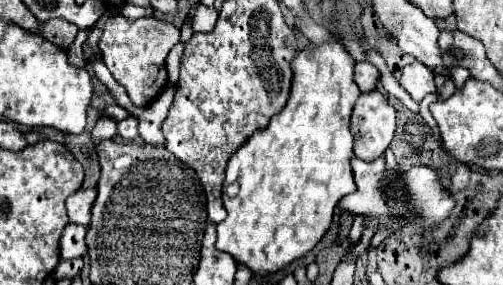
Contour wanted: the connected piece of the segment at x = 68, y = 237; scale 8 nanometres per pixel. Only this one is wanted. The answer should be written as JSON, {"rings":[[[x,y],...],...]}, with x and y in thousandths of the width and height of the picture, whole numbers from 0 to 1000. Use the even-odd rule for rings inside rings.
{"rings":[[[135,782],[127,796],[123,832],[119,832],[119,888],[123,888],[123,909],[151,909],[151,902],[175,895],[171,796],[167,789]]]}

